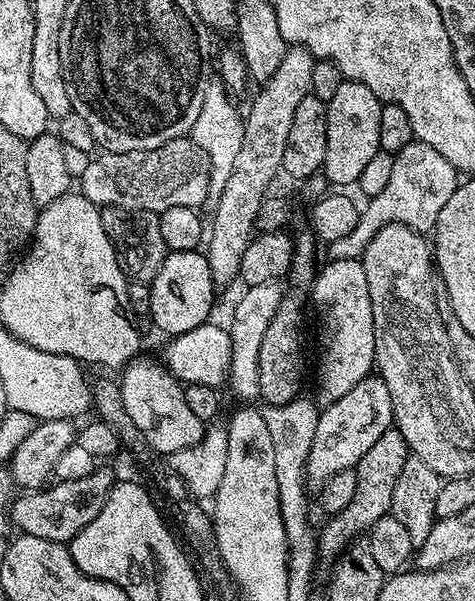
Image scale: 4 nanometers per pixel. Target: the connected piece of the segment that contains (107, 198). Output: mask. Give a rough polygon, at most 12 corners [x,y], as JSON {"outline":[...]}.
{"outline":[[191,137],[100,152],[78,179],[96,206],[203,207],[210,162]]}

